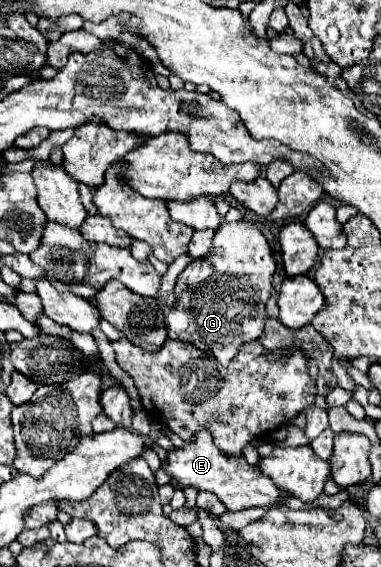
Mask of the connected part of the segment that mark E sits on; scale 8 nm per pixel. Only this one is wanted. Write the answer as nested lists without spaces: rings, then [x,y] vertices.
[[[207,429],[197,431],[193,439],[187,441],[181,449],[169,451],[161,469],[167,471],[181,489],[195,487],[199,491],[211,491],[225,503],[229,511],[241,511],[249,507],[269,507],[277,499],[287,497],[287,493],[281,493],[273,485],[273,481],[269,481],[269,477],[261,473],[257,465],[249,465],[243,457],[229,457],[221,449],[217,449]]]

